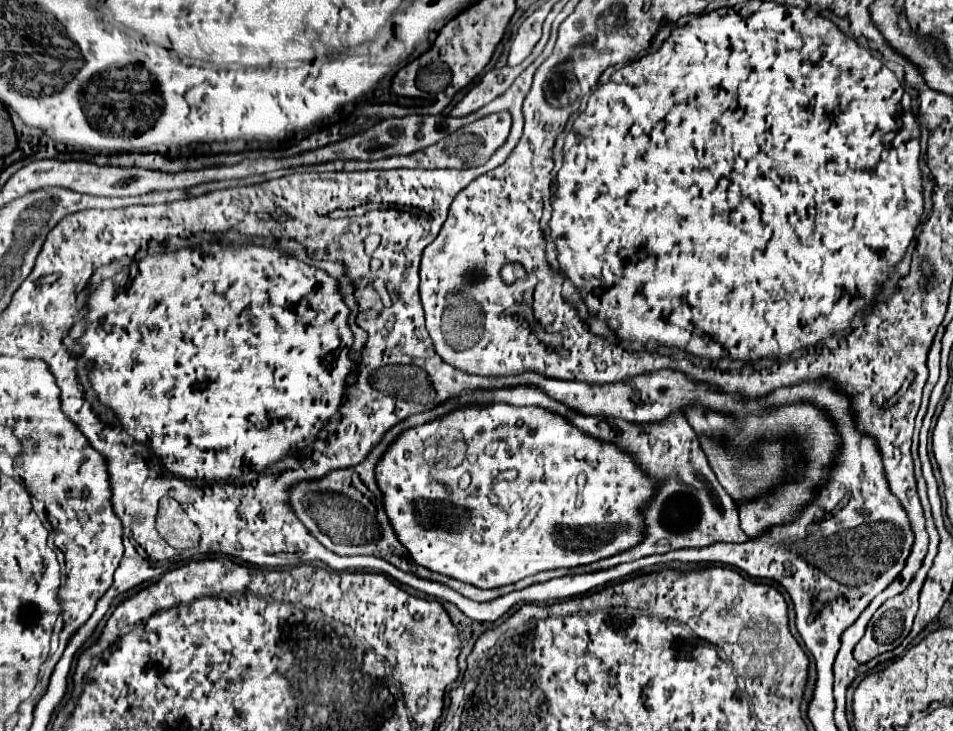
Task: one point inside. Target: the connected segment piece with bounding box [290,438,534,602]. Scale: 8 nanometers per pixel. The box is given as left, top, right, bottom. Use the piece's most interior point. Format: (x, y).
(359, 526)

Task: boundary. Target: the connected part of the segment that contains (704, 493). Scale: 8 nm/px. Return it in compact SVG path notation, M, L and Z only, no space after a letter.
M510 386L510 388L492 388L492 390L468 390L466 396L472 396L474 402L486 404L486 402L508 402L514 406L540 406L550 412L556 412L564 418L568 418L574 426L578 426L584 434L590 434L592 438L616 442L622 450L628 450L640 466L648 474L656 474L664 480L666 486L660 488L660 492L654 496L652 506L648 508L646 516L646 538L640 546L622 552L618 556L598 560L588 566L576 566L572 570L554 570L556 578L566 574L588 574L598 570L608 570L624 562L632 562L644 556L652 554L664 554L670 550L680 548L704 548L716 542L732 542L742 544L748 542L748 536L740 528L738 520L738 508L734 500L726 494L726 490L716 480L712 468L708 466L708 460L704 452L700 450L698 436L692 430L692 426L686 422L684 414L676 412L660 422L648 422L648 424L636 424L636 422L624 422L620 418L606 418L606 416L590 416L590 414L578 414L576 410L568 408L566 404L550 398L544 390L538 386Z

